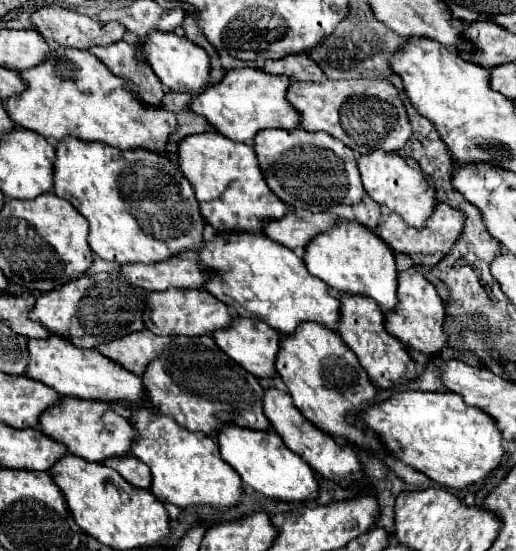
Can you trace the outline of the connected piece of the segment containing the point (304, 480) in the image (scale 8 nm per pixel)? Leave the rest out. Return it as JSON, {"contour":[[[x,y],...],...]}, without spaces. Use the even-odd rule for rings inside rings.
{"contour":[[[235,425],[221,427],[219,435],[221,457],[241,475],[243,483],[263,493],[265,497],[297,503],[297,501],[315,501],[319,495],[319,481],[315,471],[291,449],[285,447],[283,439],[273,431],[251,431]]]}

